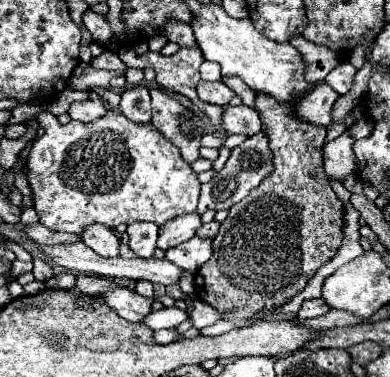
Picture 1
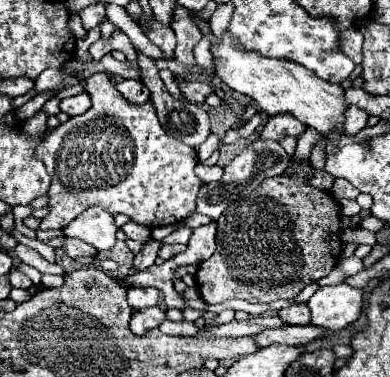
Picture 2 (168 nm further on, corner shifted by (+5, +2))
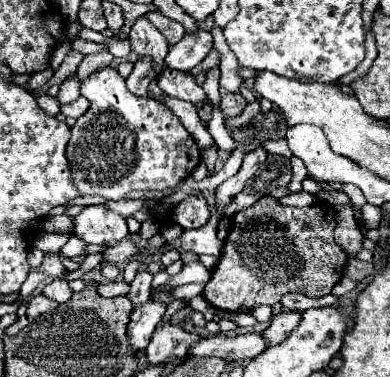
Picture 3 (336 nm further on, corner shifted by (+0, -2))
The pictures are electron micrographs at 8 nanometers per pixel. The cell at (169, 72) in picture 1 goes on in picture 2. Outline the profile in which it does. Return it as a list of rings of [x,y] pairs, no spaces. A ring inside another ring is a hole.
[[[178,6],[174,10],[174,20],[172,20],[172,30],[176,32],[178,44],[174,50],[174,60],[178,64],[186,64],[186,66],[194,66],[194,46],[202,40],[200,30],[196,28],[196,24],[190,20],[190,12],[182,6]]]

